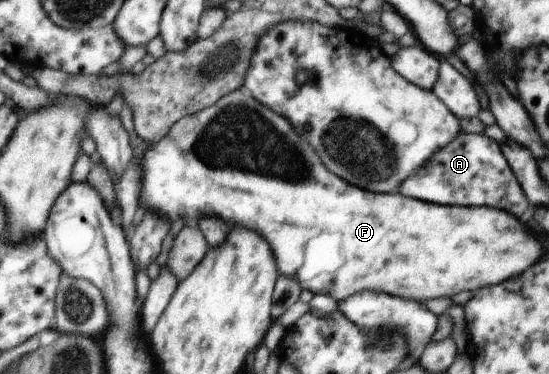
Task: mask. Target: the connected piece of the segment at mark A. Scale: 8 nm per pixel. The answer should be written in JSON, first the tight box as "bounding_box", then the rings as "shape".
{"bounding_box":[399,132,529,217],"shape":[[[459,132],[451,143],[435,152],[421,168],[414,169],[399,187],[399,193],[432,204],[497,207],[507,209],[507,213],[515,213],[515,217],[519,217],[529,203],[513,175],[515,173],[495,140],[481,132]]]}

